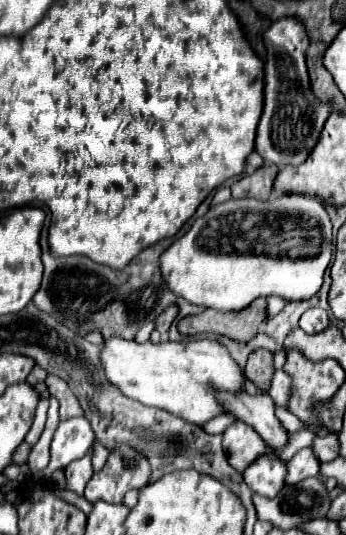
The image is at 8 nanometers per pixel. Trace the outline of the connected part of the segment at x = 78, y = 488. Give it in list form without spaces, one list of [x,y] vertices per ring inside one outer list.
[[[89,451],[83,459],[77,459],[65,467],[65,489],[83,497],[85,485],[89,483],[91,475],[93,471],[91,471],[91,451]]]

